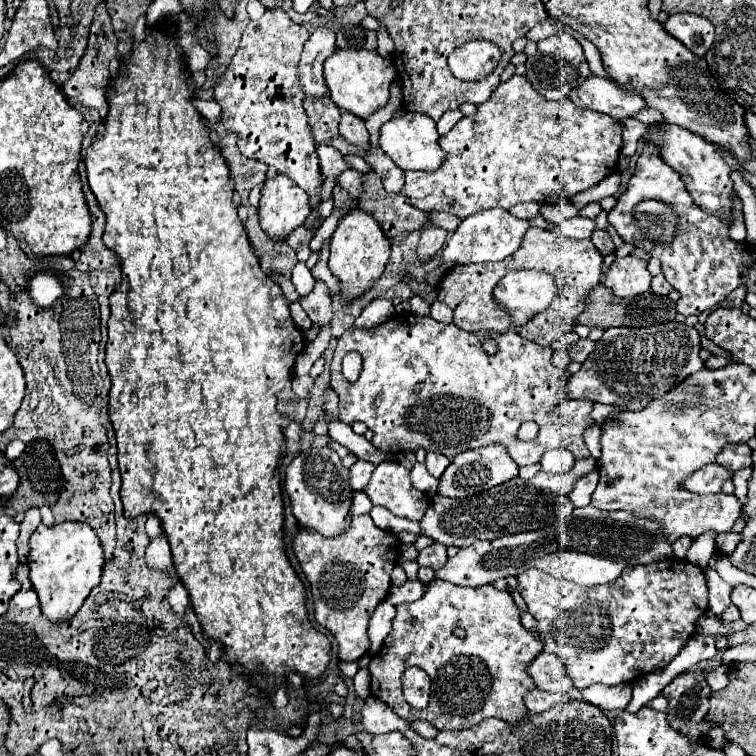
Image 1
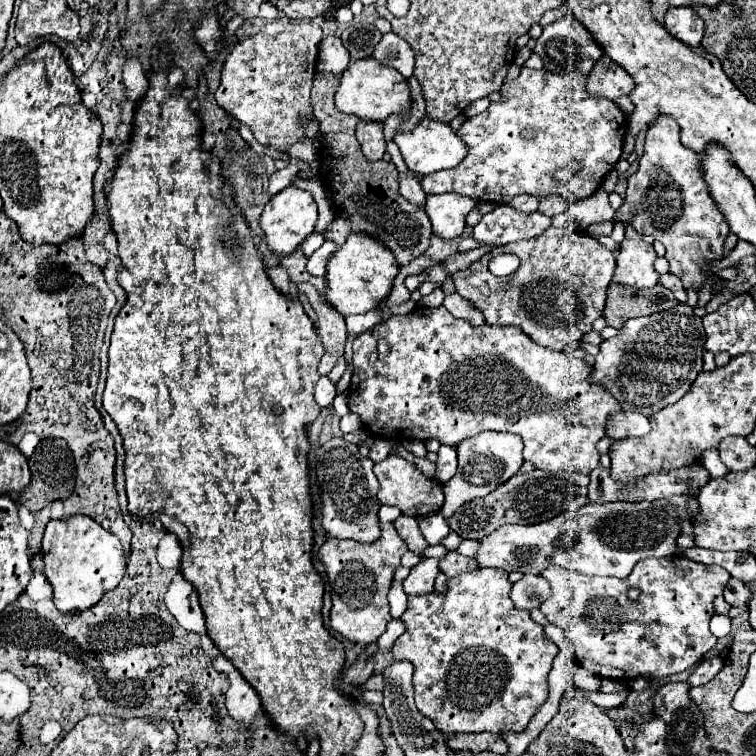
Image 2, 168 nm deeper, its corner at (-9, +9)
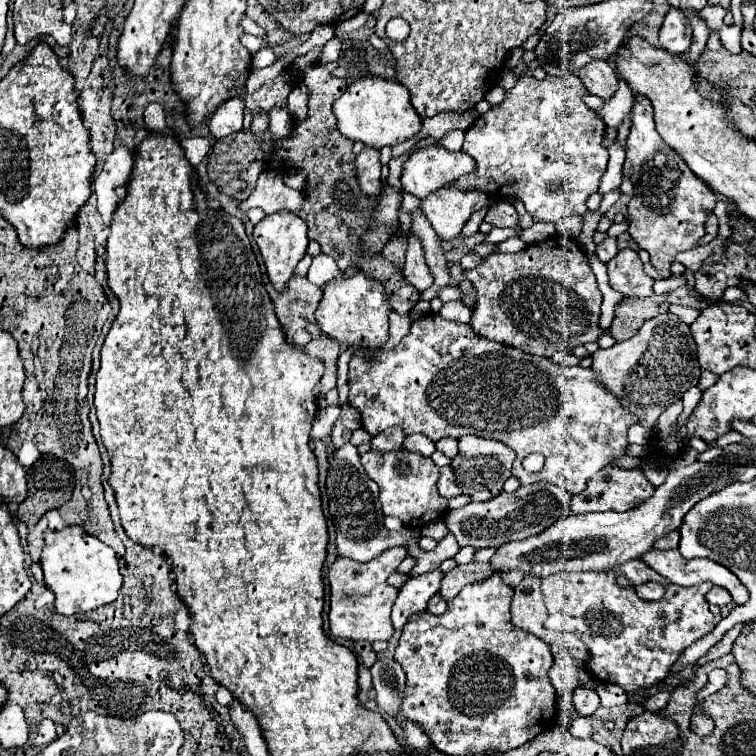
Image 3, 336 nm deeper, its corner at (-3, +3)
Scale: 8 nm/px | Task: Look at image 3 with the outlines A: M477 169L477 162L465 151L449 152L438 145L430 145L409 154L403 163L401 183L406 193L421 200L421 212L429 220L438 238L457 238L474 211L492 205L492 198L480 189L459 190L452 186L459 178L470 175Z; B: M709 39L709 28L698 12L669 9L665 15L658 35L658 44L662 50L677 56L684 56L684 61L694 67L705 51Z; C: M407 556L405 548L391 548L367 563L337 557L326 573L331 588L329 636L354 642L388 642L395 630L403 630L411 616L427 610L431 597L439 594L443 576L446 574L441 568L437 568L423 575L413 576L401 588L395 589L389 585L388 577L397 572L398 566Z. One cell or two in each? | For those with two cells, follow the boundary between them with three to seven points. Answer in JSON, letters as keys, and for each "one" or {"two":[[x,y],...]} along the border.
{"A":{"two":[[451,185],[443,185],[421,200]]},"B":{"two":[[684,10],[684,14],[689,19],[692,29],[691,42],[684,55]]},"C":{"two":[[398,589],[390,613],[390,620],[395,629]]}}

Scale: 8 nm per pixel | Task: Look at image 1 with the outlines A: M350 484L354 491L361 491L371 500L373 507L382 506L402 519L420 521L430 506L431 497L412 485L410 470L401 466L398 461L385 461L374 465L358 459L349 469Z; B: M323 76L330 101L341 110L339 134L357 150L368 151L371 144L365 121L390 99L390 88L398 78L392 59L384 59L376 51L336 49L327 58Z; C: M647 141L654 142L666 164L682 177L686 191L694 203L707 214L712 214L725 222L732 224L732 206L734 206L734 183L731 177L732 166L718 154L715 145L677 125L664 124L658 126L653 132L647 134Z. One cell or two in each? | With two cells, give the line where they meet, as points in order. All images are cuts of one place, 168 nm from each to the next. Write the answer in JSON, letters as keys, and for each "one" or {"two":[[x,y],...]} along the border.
{"A":{"two":[[375,465],[369,479],[361,490]]},"B":{"two":[[341,111],[348,111],[365,120]]},"C":"one"}

